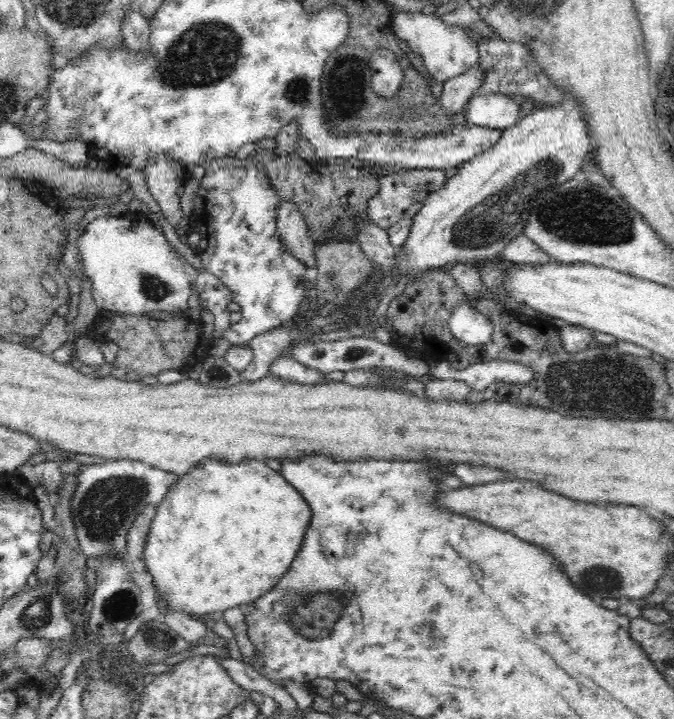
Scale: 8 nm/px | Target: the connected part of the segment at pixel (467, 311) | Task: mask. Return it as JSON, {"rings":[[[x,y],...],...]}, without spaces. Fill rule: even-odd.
{"rings":[[[462,302],[450,314],[451,334],[466,345],[484,345],[490,343],[493,337],[492,322],[476,310],[469,302]]]}

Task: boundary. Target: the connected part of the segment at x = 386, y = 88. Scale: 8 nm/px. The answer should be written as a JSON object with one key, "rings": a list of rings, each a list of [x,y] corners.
{"rings":[[[376,48],[370,60],[372,60],[370,68],[374,70],[374,82],[372,82],[374,88],[372,89],[386,99],[393,99],[404,80],[400,63],[396,64],[396,55],[393,52],[382,52],[382,48]]]}

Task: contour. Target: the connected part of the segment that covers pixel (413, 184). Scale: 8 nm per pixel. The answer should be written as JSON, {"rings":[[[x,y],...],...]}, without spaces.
{"rings":[[[401,169],[379,178],[378,194],[368,201],[368,222],[387,229],[402,218],[413,218],[422,208],[426,197],[431,192],[440,190],[446,182],[444,170],[440,169]]]}

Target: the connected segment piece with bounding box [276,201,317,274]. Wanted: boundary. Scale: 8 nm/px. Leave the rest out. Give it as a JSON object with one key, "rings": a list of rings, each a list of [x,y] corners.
{"rings":[[[282,201],[279,204],[276,229],[278,229],[280,243],[286,247],[286,252],[298,257],[298,261],[302,261],[307,270],[315,274],[317,268],[315,244],[308,237],[308,227],[294,202]]]}

